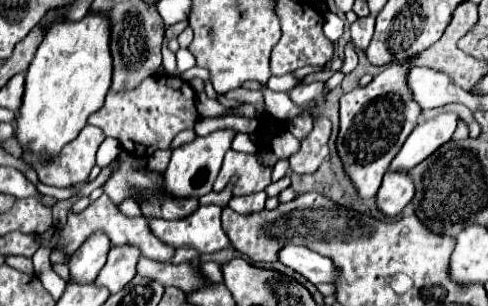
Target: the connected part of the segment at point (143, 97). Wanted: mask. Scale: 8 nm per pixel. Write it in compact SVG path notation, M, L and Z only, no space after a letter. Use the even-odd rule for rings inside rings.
M150 76L132 90L110 90L102 110L92 114L88 124L102 128L106 136L116 138L128 154L150 158L156 150L166 150L172 138L178 132L192 128L196 120L196 94L189 84L172 76Z

